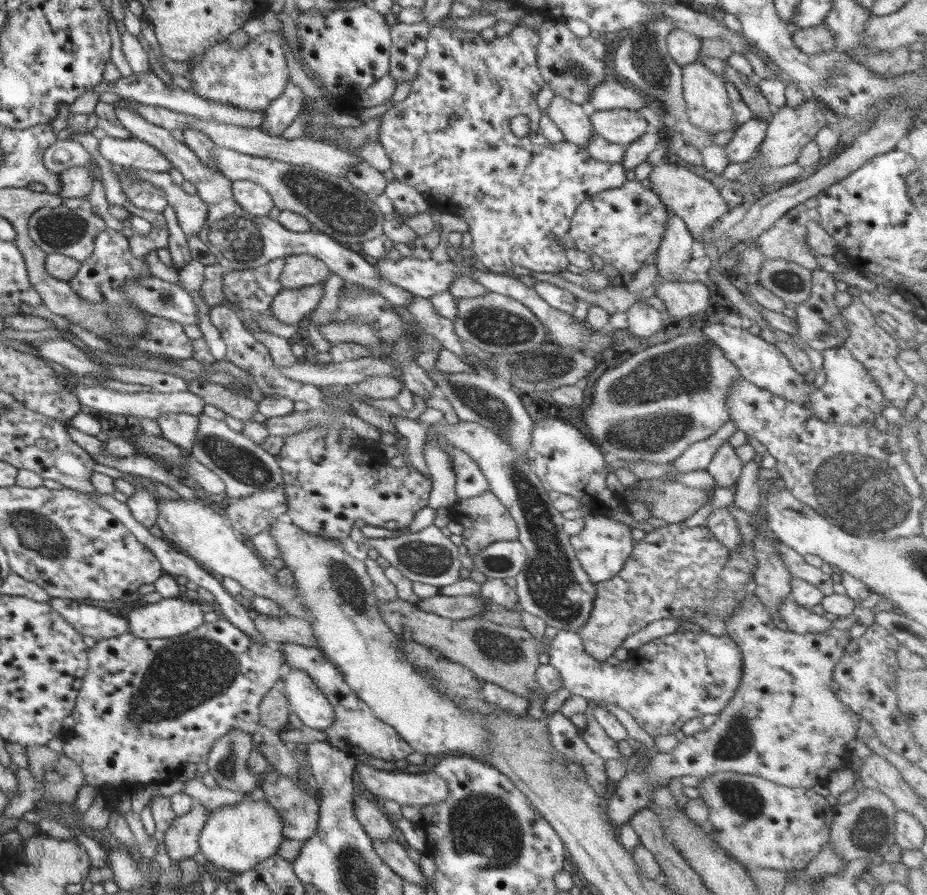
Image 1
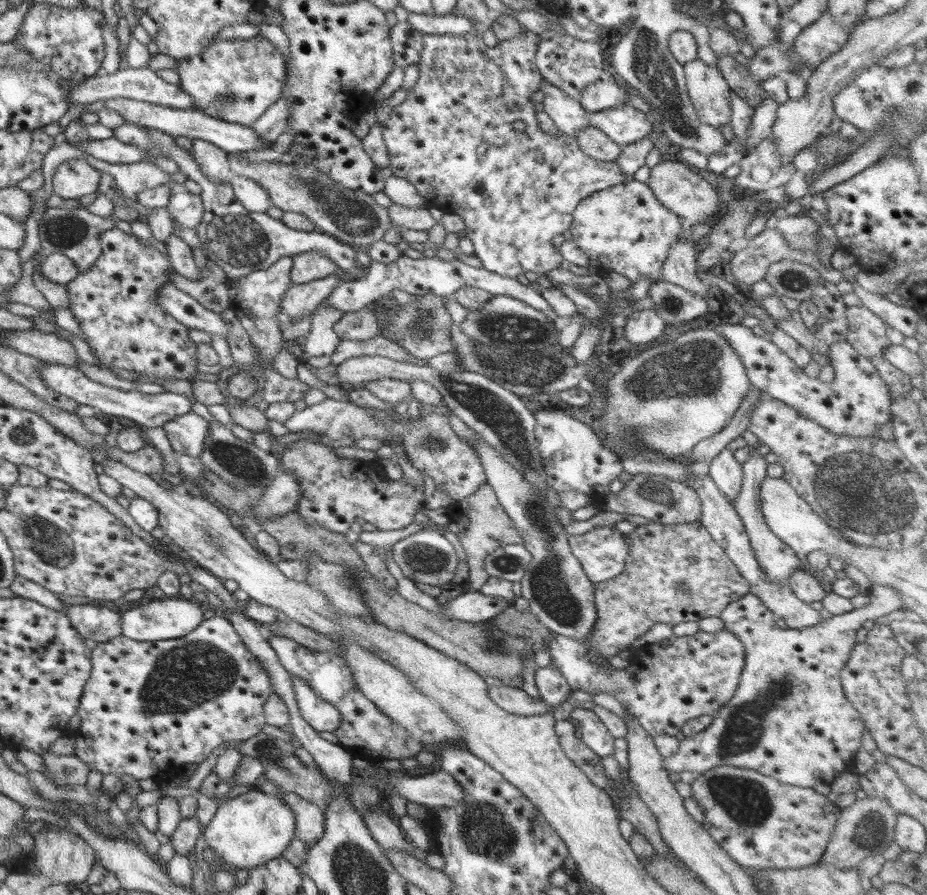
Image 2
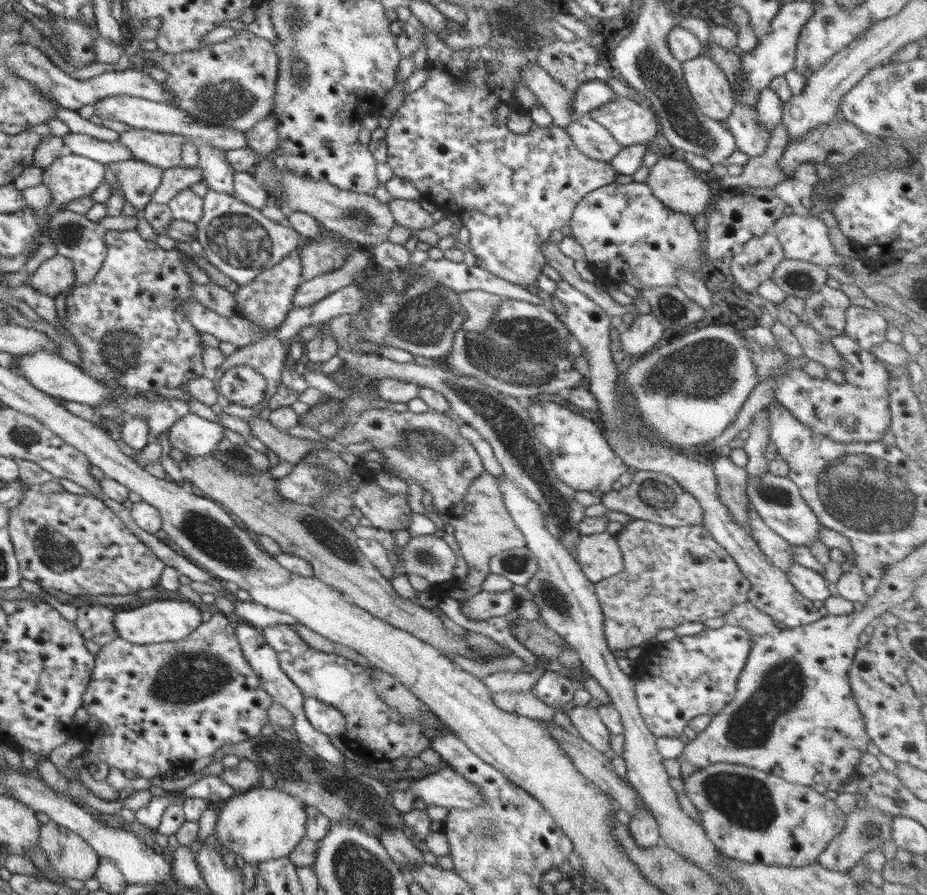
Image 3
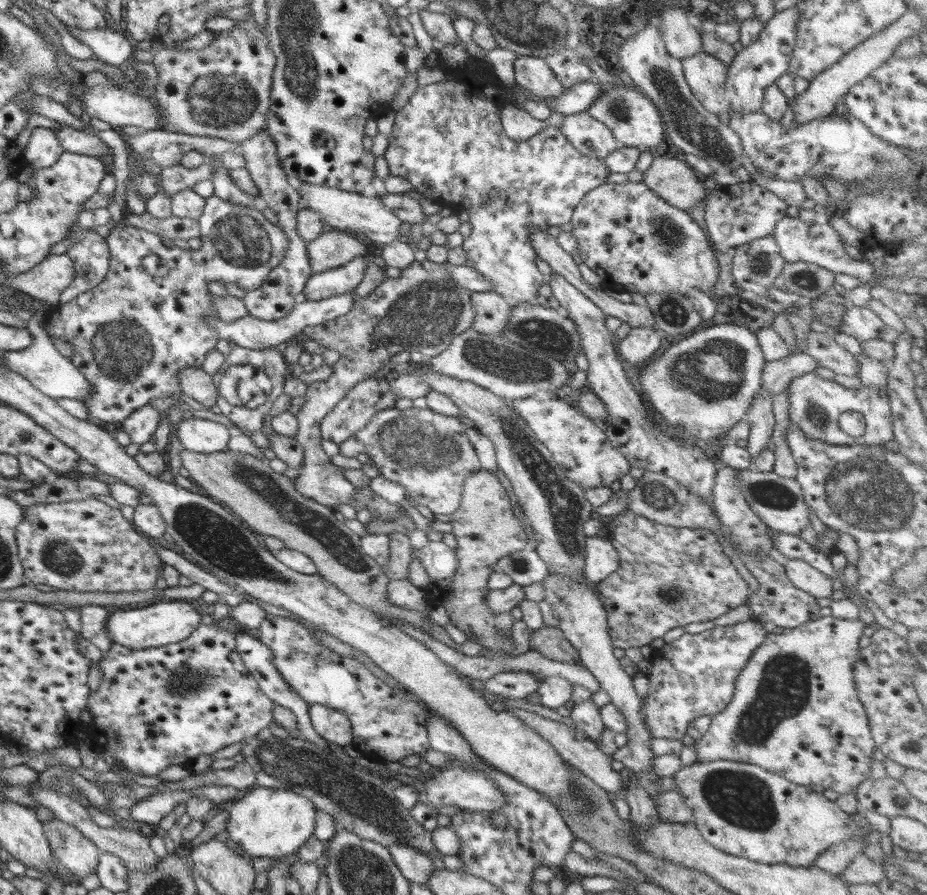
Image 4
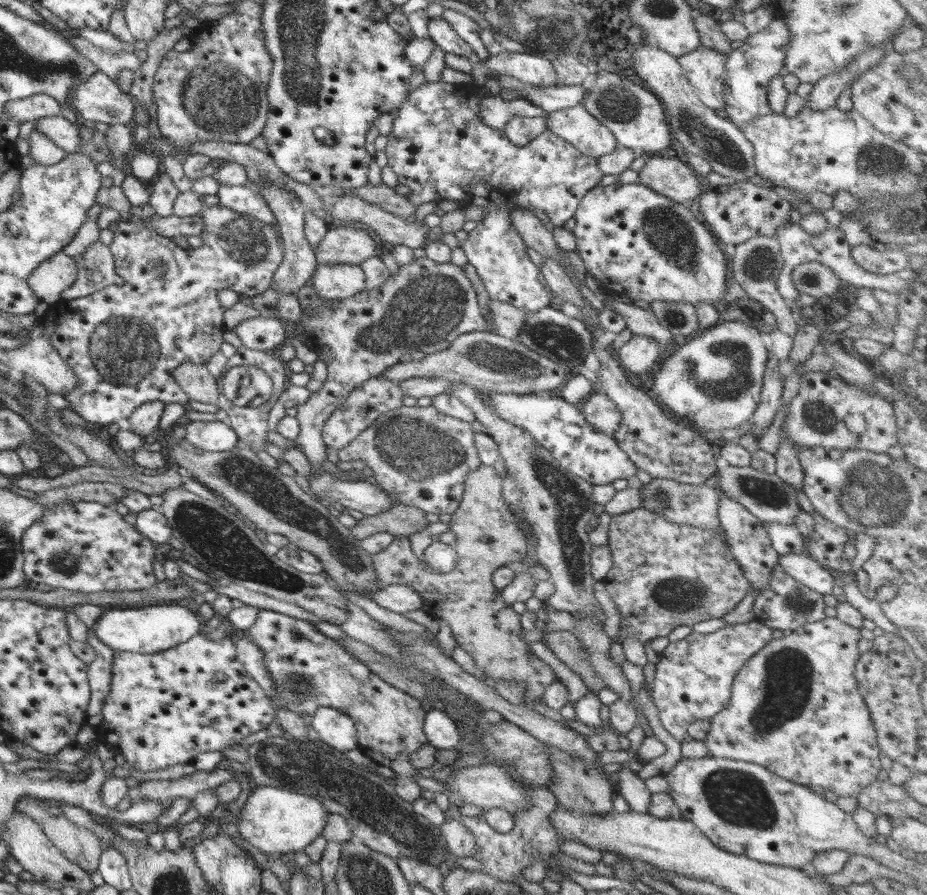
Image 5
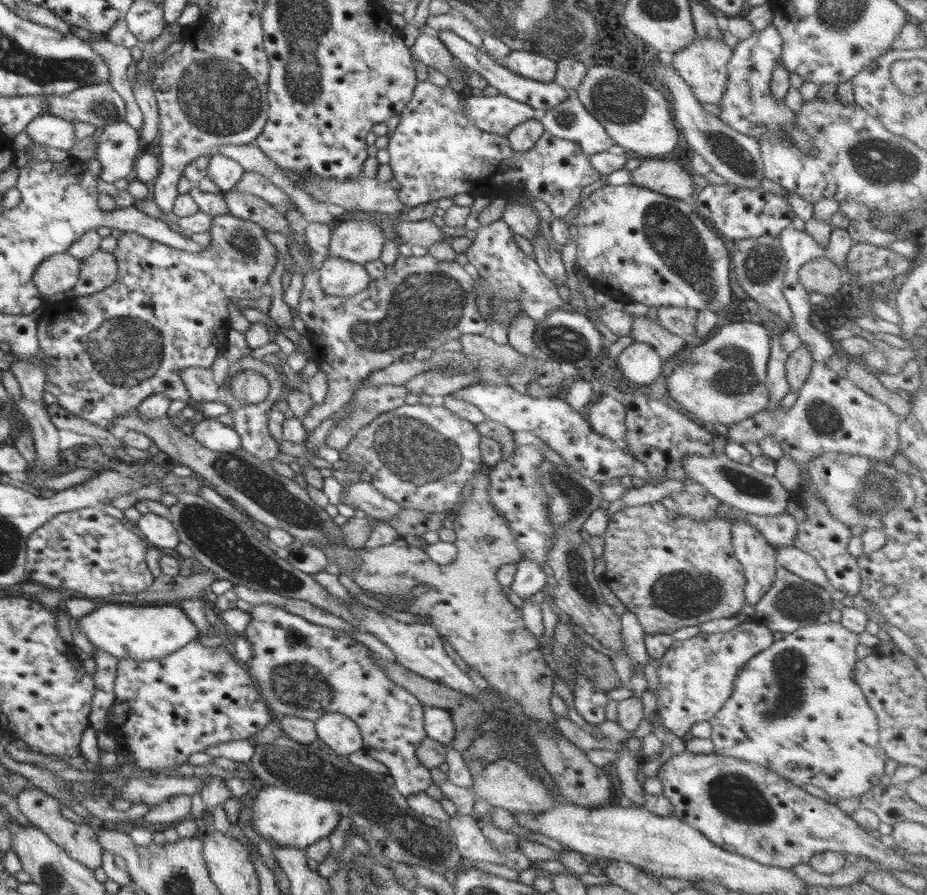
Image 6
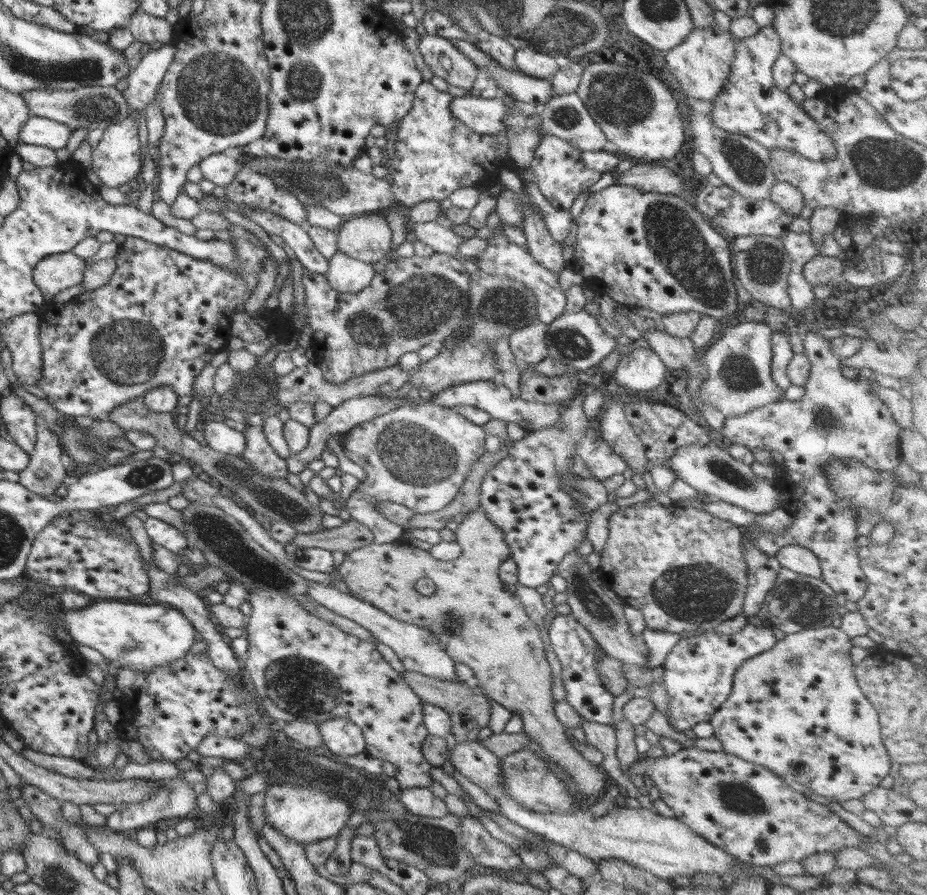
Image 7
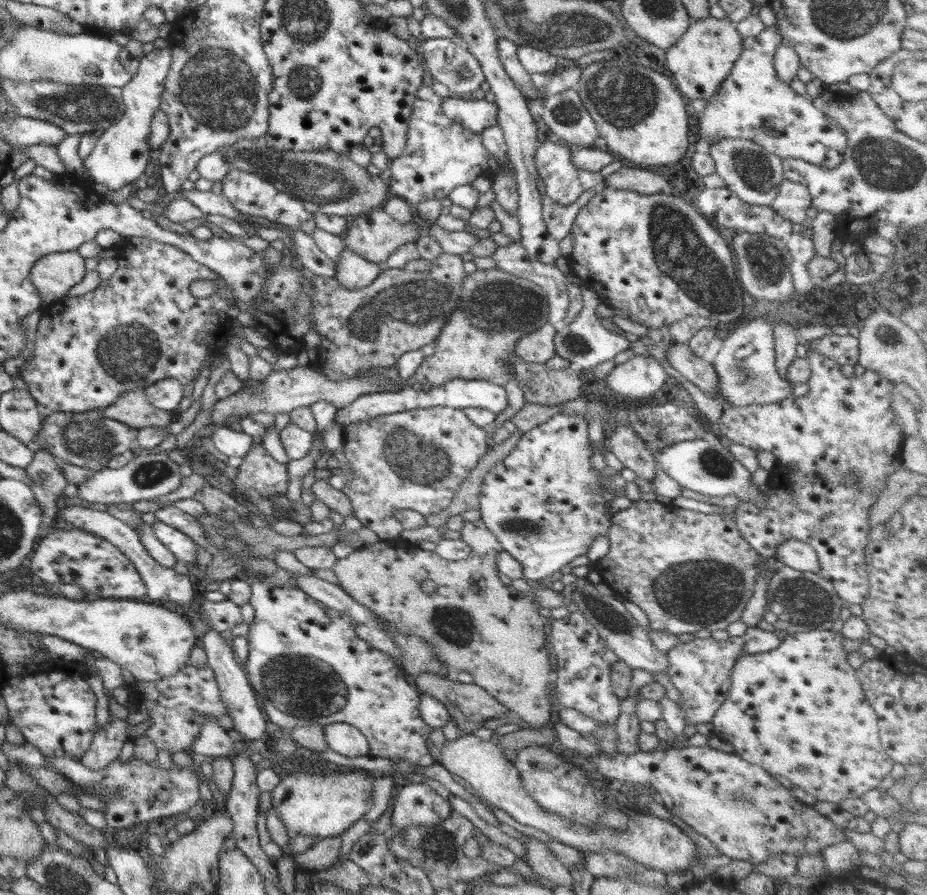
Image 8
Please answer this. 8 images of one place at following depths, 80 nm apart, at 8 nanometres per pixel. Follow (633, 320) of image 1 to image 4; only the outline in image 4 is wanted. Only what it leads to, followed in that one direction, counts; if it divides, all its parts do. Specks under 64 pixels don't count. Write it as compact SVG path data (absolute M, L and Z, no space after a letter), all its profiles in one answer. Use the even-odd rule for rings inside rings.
M631 328L628 336L619 341L617 350L632 366L642 367L660 353L660 341L663 337L664 332L658 328Z

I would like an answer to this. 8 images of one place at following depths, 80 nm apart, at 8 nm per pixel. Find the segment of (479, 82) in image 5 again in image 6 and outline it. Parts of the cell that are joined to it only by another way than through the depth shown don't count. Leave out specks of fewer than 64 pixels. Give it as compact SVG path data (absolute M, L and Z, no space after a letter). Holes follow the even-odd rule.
M511 51L503 60L496 62L523 77L542 82L553 82L557 62L545 57L545 51Z

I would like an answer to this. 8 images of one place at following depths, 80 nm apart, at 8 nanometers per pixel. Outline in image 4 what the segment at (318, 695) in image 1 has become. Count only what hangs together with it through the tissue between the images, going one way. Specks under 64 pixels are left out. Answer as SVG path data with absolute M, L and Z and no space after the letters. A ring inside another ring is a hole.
M313 704L309 706L311 724L324 740L346 746L353 739L352 726L345 714L328 706Z

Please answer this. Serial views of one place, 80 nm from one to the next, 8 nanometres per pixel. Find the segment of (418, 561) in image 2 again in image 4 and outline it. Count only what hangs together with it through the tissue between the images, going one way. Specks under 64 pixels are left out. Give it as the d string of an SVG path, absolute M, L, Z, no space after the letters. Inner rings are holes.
M428 541L424 548L413 550L413 559L418 558L431 580L451 579L459 567L455 550L443 541Z

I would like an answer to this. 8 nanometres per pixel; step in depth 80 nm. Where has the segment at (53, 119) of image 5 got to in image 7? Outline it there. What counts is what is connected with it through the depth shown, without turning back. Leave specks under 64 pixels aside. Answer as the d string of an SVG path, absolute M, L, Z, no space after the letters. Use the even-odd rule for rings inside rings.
M32 115L22 125L19 137L22 143L36 145L38 149L58 150L67 145L71 132L66 124Z

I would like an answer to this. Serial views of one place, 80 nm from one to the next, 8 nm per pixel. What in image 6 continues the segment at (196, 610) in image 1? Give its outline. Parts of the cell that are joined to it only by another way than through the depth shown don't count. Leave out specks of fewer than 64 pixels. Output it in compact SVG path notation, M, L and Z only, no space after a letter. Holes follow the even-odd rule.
M99 603L92 612L77 618L77 628L95 648L117 659L133 658L138 662L165 658L201 636L196 625L177 604L130 606Z

